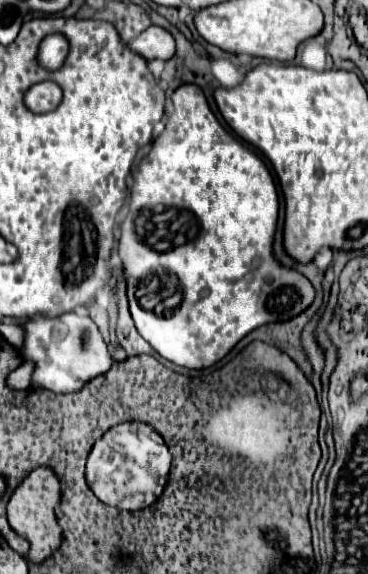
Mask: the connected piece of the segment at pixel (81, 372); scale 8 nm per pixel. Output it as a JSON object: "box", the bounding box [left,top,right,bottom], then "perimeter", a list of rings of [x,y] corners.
{"box":[21,313,115,395],"perimeter":[[[65,313],[55,319],[31,319],[21,325],[25,331],[25,341],[21,347],[21,355],[25,361],[35,365],[31,375],[33,389],[47,389],[57,395],[75,393],[87,387],[87,383],[99,375],[107,375],[115,365],[115,359],[99,331],[87,315]]]}

